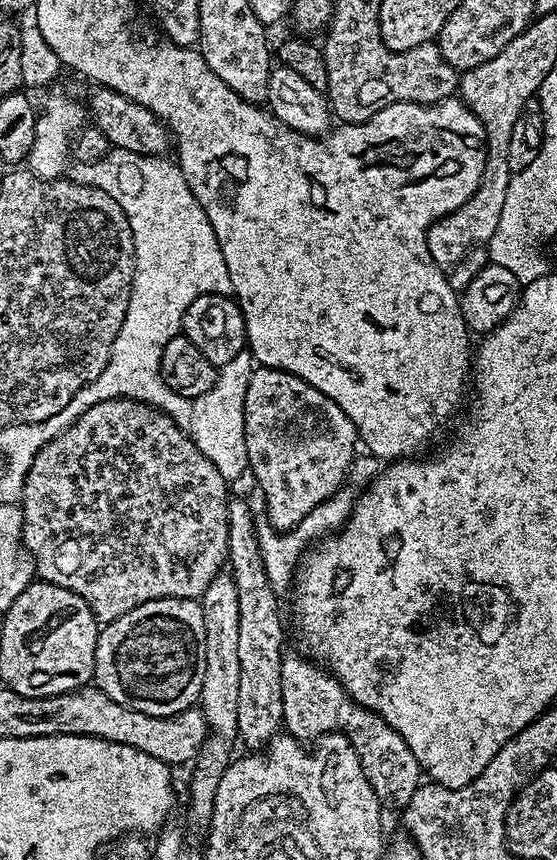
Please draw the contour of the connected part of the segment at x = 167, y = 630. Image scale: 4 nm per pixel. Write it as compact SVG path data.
M177 596L162 598L161 600L151 600L126 614L117 620L109 620L99 629L96 637L96 649L94 650L94 670L92 671L92 680L95 687L101 688L114 702L126 706L130 710L138 710L142 714L151 716L173 716L182 710L193 707L199 701L200 691L202 690L202 678L206 675L206 622L202 618L199 599L193 598L183 600Z

